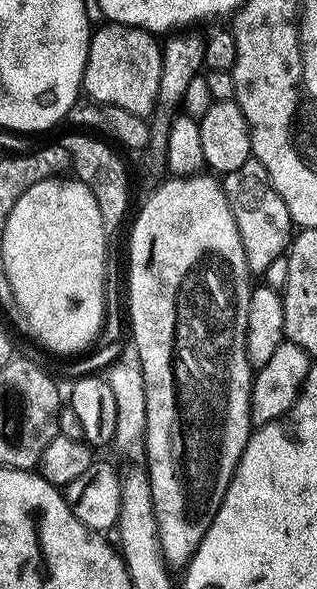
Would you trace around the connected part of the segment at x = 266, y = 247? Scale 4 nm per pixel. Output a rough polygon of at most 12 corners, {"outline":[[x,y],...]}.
{"outline":[[263,162],[224,173],[250,273],[264,274],[295,235]]}

